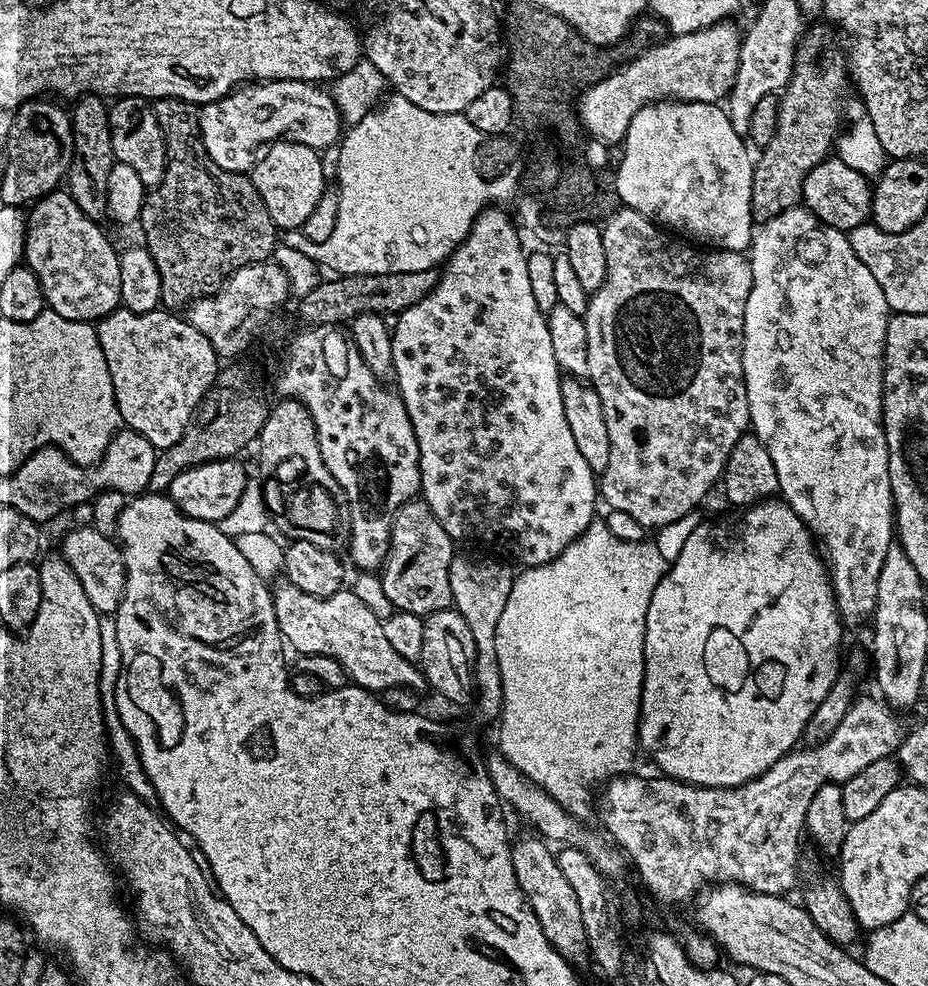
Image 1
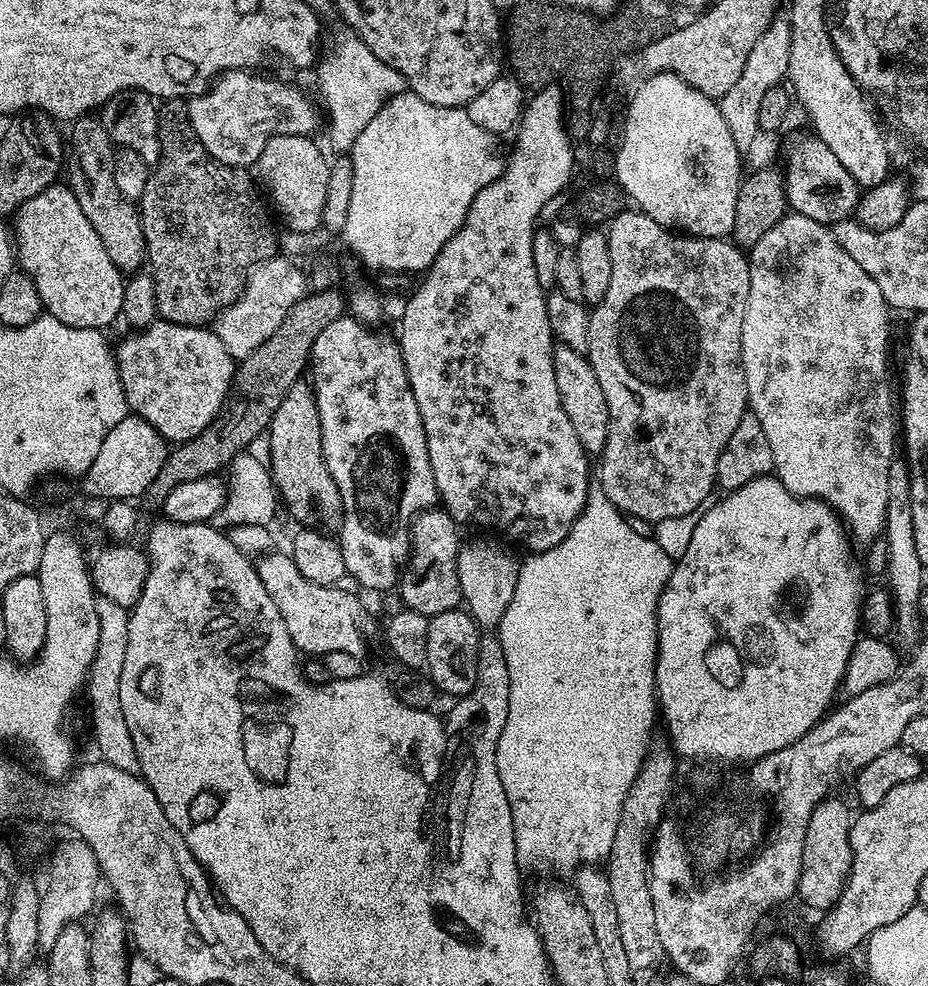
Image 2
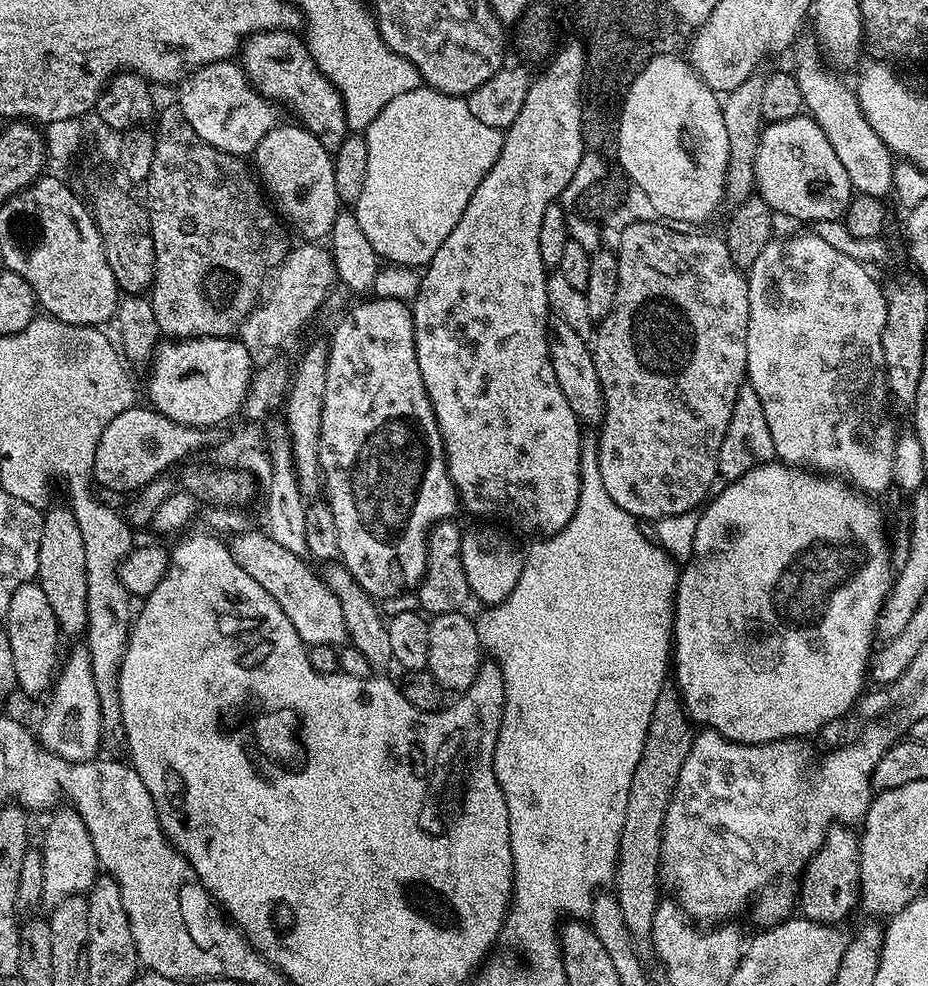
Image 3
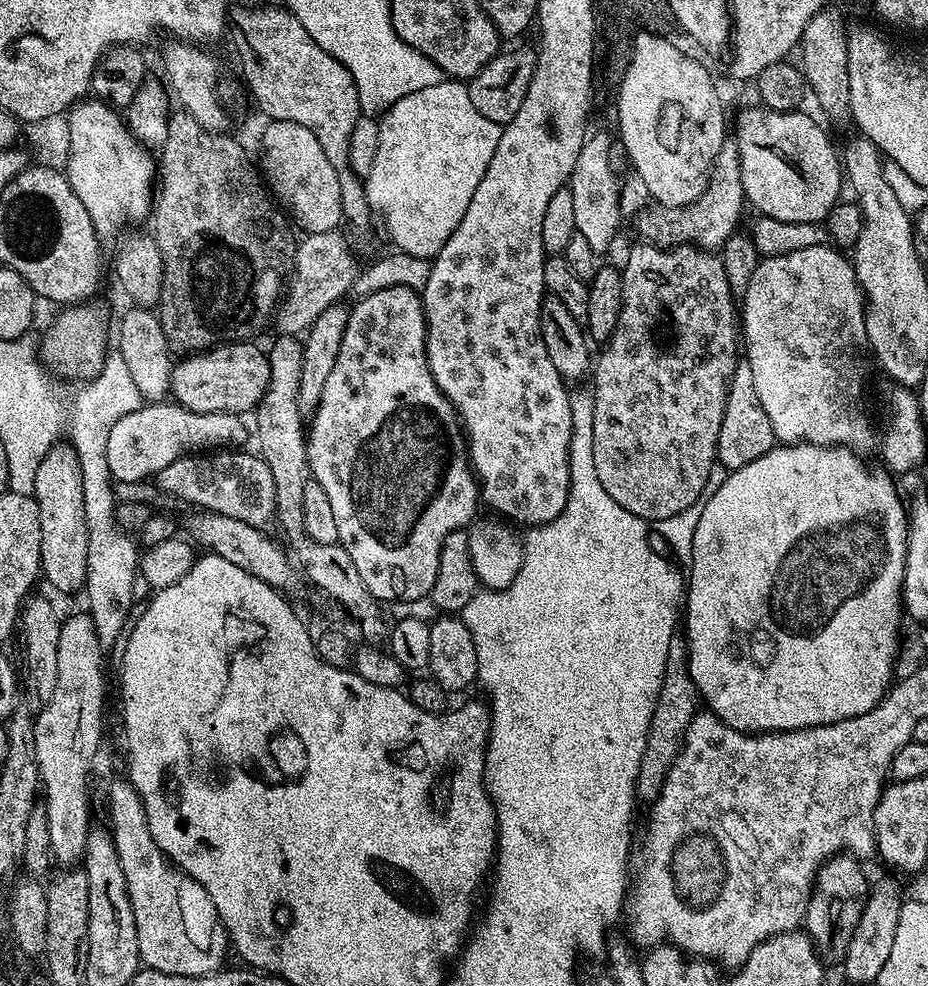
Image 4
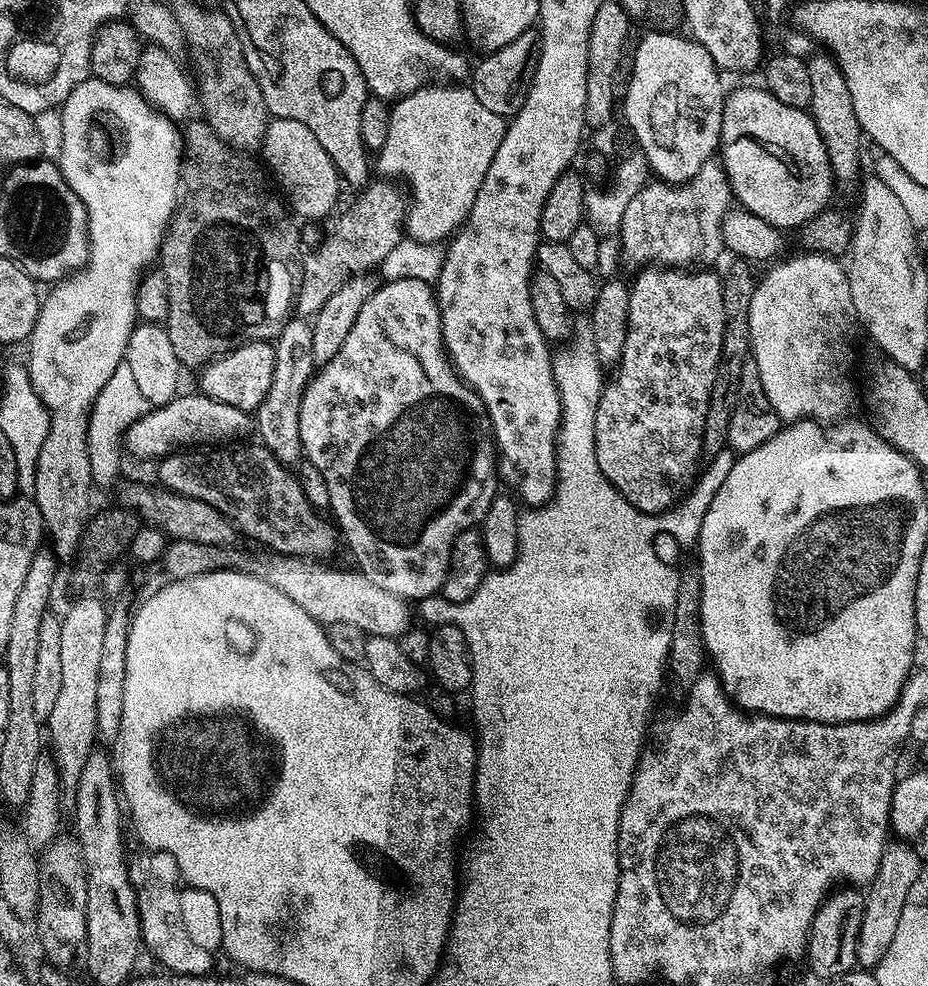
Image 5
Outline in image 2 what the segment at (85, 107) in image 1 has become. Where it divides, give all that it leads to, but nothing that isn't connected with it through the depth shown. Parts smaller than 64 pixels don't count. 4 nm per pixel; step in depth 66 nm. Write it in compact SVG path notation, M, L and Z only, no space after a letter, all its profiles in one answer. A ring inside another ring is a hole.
M95 115L79 116L71 121L72 140L70 136L70 155L66 160L66 186L78 198L78 206L82 206L82 214L90 221L90 226L98 230L98 238L102 238L102 246L106 246L106 254L110 254L110 262L118 266L121 273L132 274L143 269L148 251L146 238L140 221L140 209L131 199L123 196L114 180L114 168L118 149L112 143L110 134L106 134L106 126Z

